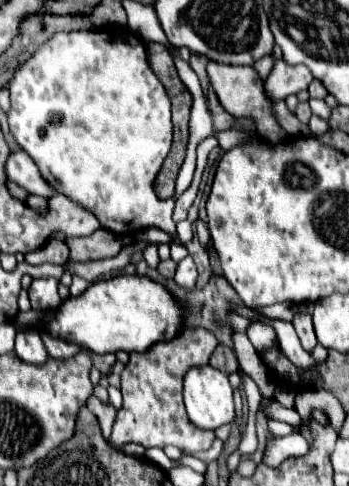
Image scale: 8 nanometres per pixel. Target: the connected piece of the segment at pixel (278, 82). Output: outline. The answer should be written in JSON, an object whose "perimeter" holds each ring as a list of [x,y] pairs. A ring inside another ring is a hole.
{"perimeter":[[[275,59],[275,65],[265,81],[265,93],[267,93],[267,99],[277,103],[289,95],[299,93],[301,89],[307,89],[311,81],[313,81],[313,75],[303,65],[291,67],[283,59]]]}

